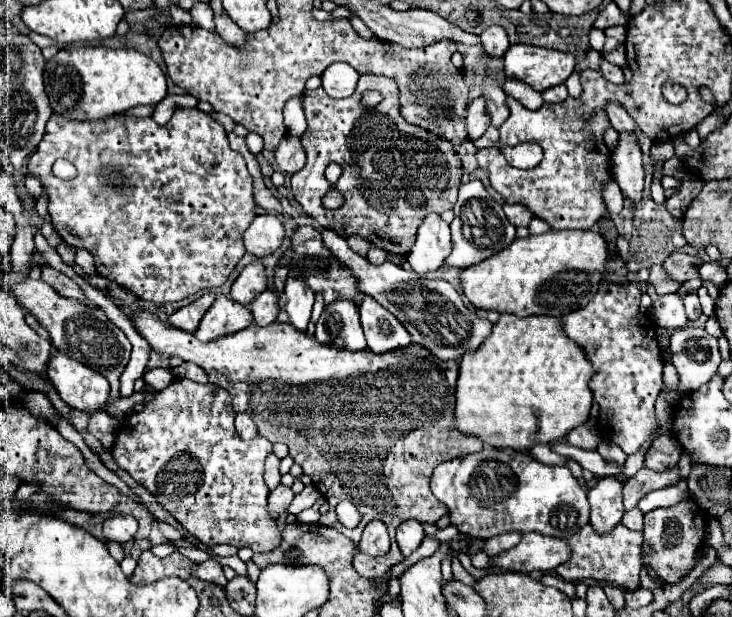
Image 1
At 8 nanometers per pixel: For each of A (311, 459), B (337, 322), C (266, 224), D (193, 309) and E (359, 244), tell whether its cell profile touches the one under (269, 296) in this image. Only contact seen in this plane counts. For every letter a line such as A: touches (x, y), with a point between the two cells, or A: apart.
A: touches (263, 326)
B: apart
C: apart
D: apart
E: apart

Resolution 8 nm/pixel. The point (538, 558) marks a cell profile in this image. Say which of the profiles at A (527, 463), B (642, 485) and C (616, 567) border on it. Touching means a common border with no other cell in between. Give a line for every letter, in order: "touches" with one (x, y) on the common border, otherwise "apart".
A: touches (545, 534)
B: apart
C: touches (570, 556)

